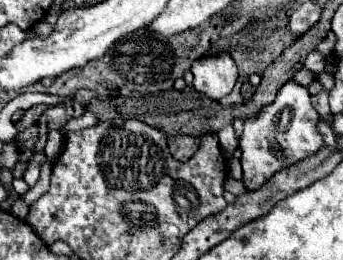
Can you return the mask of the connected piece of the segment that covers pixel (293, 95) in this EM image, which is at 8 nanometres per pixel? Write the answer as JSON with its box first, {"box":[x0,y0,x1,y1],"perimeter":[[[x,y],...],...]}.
{"box":[240,81,324,191],"perimeter":[[[296,81],[284,83],[274,103],[262,107],[244,123],[244,133],[240,137],[244,187],[248,191],[258,189],[260,185],[264,185],[264,181],[268,181],[268,177],[272,177],[272,173],[278,173],[280,169],[286,169],[288,165],[294,165],[296,161],[318,153],[324,147],[322,135],[318,131],[318,119],[320,115],[310,103],[308,89],[298,85]]]}

